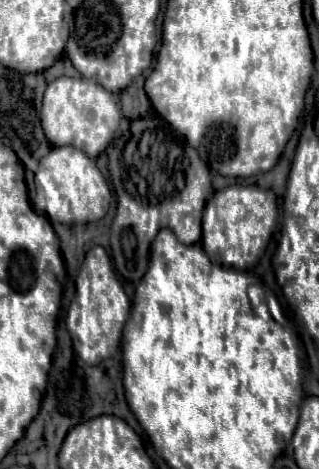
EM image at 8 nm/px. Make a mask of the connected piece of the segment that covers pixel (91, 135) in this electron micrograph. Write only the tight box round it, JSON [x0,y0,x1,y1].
[40,77,120,159]

